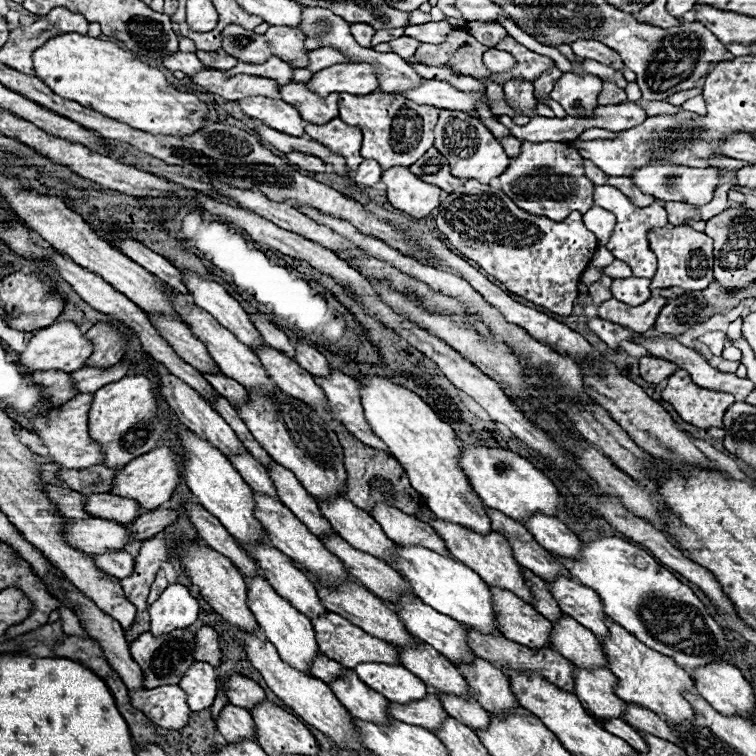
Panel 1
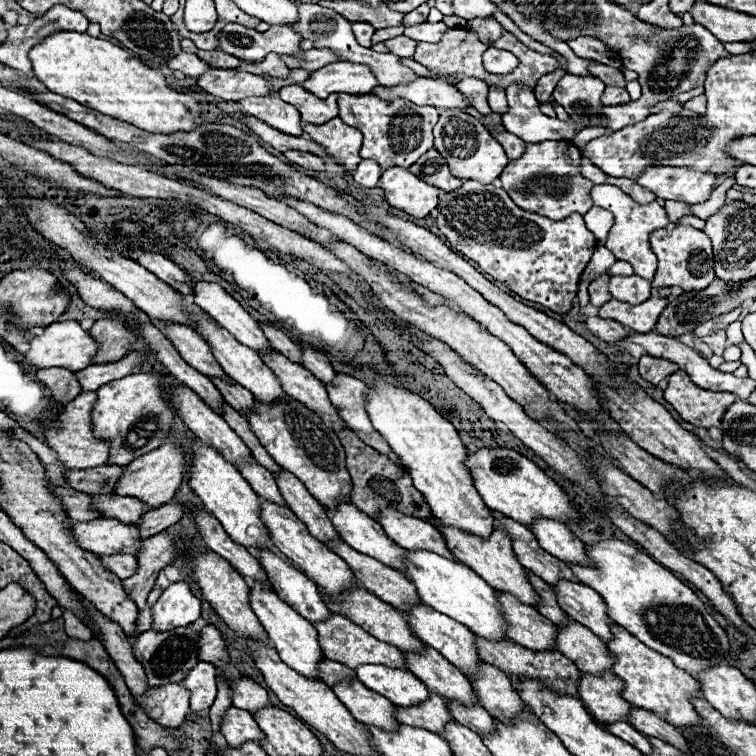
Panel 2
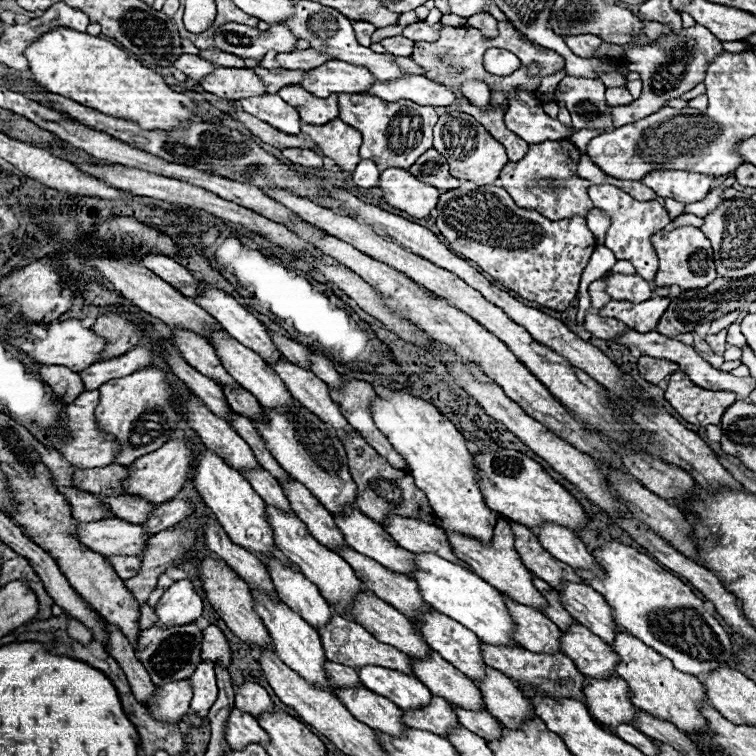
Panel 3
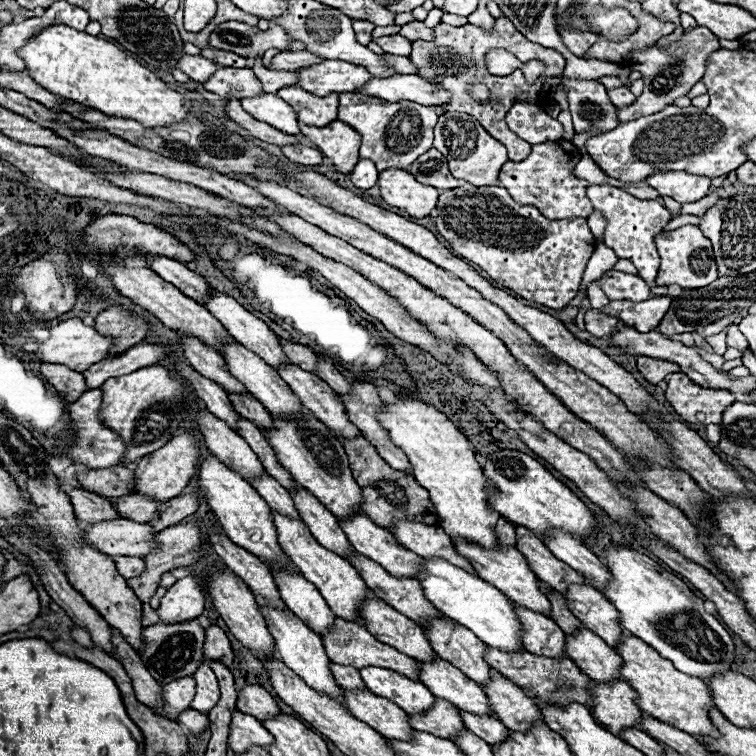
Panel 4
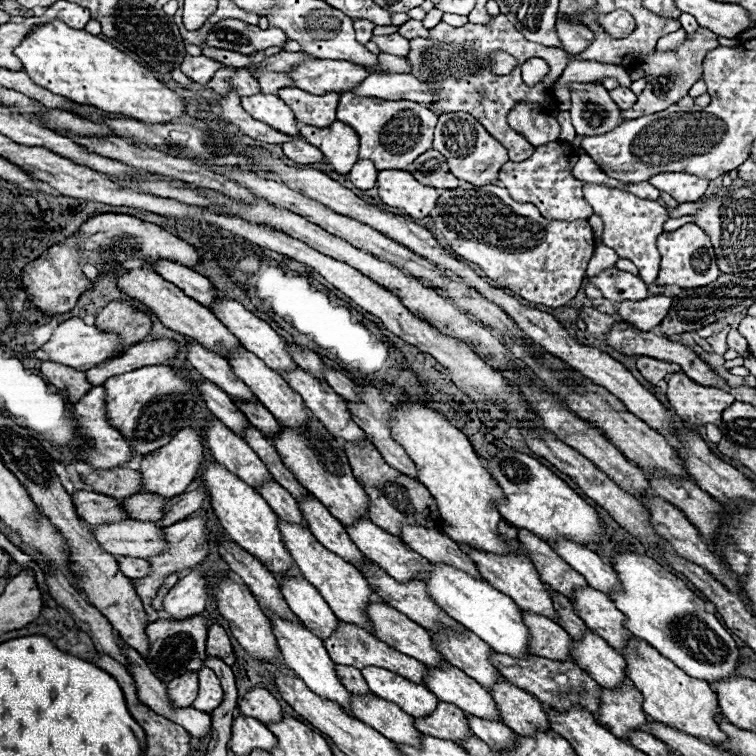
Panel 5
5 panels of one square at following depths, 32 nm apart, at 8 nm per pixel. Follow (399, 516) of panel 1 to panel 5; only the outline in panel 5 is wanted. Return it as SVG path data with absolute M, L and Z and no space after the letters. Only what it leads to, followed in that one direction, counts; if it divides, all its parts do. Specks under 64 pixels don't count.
M408 526L404 528L400 540L420 552L424 558L428 558L430 562L436 562L436 564L448 564L448 566L454 566L466 574L470 574L472 578L478 578L478 580L484 580L474 564L474 560L460 552L460 546L450 540L444 532L438 532L438 530L432 530L432 528L420 528L420 526Z

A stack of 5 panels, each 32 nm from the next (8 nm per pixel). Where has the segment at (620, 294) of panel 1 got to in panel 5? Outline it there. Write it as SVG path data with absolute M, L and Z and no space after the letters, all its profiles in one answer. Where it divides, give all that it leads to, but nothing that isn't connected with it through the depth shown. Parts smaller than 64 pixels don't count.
M618 268L602 270L600 274L590 278L590 284L594 284L602 292L602 296L612 302L644 300L644 296L648 296L648 288L640 276L622 272Z

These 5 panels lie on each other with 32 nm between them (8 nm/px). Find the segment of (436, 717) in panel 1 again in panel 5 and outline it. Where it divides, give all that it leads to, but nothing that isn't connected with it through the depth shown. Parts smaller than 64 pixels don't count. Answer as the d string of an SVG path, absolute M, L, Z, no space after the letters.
M440 702L436 712L426 720L416 718L416 728L422 734L430 734L434 738L452 740L452 742L462 742L464 738L472 736L466 714L454 704L444 704L444 702Z

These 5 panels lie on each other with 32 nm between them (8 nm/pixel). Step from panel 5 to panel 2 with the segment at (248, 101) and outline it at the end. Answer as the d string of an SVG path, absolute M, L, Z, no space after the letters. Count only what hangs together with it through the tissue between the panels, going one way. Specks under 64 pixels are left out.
M277 96L244 98L244 100L240 100L240 106L242 106L242 112L256 116L258 120L266 122L268 126L272 126L284 134L292 134L292 136L302 134L302 122L300 122L298 110Z

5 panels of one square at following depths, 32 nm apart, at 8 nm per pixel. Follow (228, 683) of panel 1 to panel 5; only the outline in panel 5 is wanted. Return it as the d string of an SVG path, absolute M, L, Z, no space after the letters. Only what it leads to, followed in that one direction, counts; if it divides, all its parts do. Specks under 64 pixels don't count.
M252 688L240 702L240 712L244 716L252 716L262 724L280 722L284 718L284 710L280 702L264 688Z

